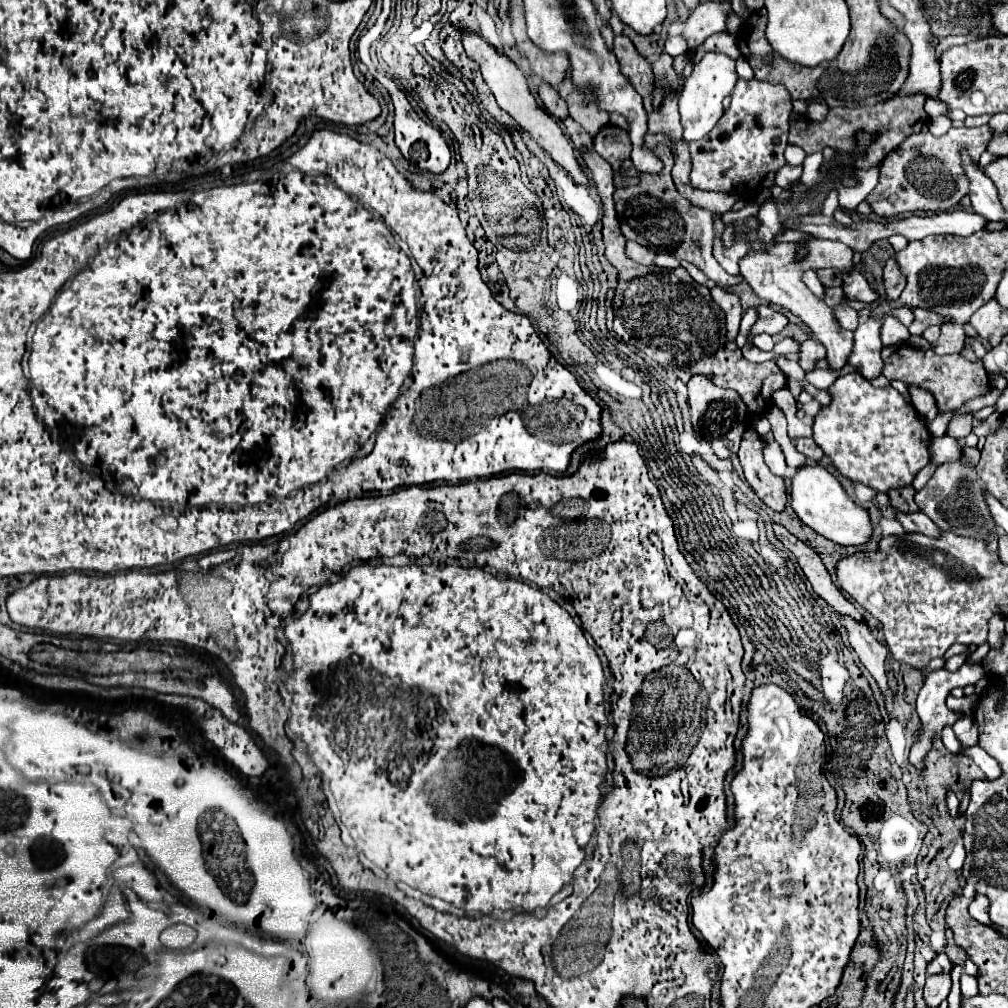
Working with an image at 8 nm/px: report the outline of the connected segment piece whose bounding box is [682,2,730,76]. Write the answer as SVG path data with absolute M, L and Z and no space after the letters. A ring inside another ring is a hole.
M702 2L684 22L684 40L688 44L688 66L684 68L684 74L688 76L692 72L692 58L694 52L698 48L698 44L702 44L702 40L706 40L708 36L716 34L716 32L726 32L726 16L730 12L730 4L718 4L718 2Z

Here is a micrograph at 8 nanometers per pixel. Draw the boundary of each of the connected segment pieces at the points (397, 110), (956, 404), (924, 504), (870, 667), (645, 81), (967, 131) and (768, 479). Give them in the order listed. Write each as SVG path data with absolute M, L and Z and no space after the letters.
M384 82L386 84L386 90L390 92L390 98L392 98L392 104L394 104L394 134L396 134L396 146L400 148L402 156L414 164L416 168L420 170L428 170L432 174L440 174L448 168L450 164L450 150L448 150L448 144L444 142L442 134L438 128L426 124L416 112L414 108L410 106L410 102L406 100L404 92L400 88L396 88L394 82Z
M892 344L884 346L882 350L884 370L882 374L888 380L900 380L906 386L920 386L932 392L938 412L954 412L960 410L968 400L986 394L988 388L988 374L982 362L968 362L960 354L938 356L934 350L916 350L910 344Z
M960 462L942 464L936 468L928 484L920 492L916 492L914 502L934 524L938 524L940 530L952 530L960 536L990 540L992 532L998 530L998 526L992 522L988 514L988 508L982 498L982 488L982 480L978 478L974 468L964 466Z
M838 614L842 620L842 626L846 628L848 634L848 642L850 646L856 650L860 662L864 664L864 668L874 676L874 680L878 682L880 690L884 692L888 688L886 682L886 668L884 668L884 660L886 660L886 646L882 646L870 632L870 628L866 624L862 624L860 620L850 620L850 616L842 616Z
M626 36L614 38L614 54L620 60L622 74L630 78L636 92L644 98L646 112L652 112L652 98L654 98L654 72L652 66L644 56L638 54L634 44Z
M954 126L940 138L932 136L930 132L908 136L898 148L894 148L882 160L878 186L866 198L872 206L872 212L888 218L904 212L950 210L960 202L962 196L968 194L968 178L962 172L958 150L966 146L968 152L974 156L972 160L976 164L980 154L986 150L990 136L992 130L988 126L980 126L980 128Z
M746 430L740 442L740 450L738 450L738 458L740 464L744 468L744 476L748 480L748 484L752 486L752 490L756 492L756 496L772 510L782 512L786 506L786 484L784 478L774 476L768 466L764 464L762 458L762 446L764 442L758 440L760 436L752 430Z

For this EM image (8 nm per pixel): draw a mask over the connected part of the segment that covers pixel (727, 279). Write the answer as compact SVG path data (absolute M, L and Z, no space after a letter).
M658 144L654 148L658 156L662 156L664 170L660 174L642 174L638 176L638 186L626 186L614 190L614 204L620 220L622 234L628 240L634 240L646 248L656 248L672 254L678 260L688 260L698 266L710 280L714 280L722 288L730 288L740 282L740 278L726 274L720 264L712 256L712 240L714 240L714 220L710 222L710 212L692 206L686 198L682 198L672 182L672 166L674 158L666 144Z

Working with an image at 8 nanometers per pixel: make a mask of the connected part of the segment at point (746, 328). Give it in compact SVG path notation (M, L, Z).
M749 308L748 310L746 310L741 319L738 336L736 338L736 345L738 347L743 347L747 344L747 338L750 334L750 328L752 328L757 319L758 312L756 308Z

